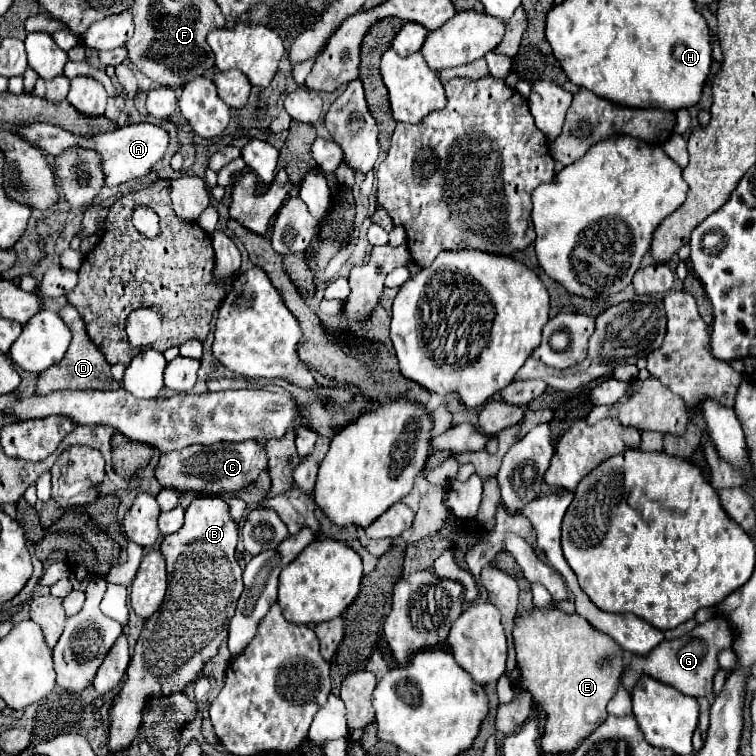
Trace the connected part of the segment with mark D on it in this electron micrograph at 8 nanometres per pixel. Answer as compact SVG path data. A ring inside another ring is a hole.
M71 305L63 307L61 309L61 319L67 323L67 327L71 329L73 333L73 341L69 345L69 351L65 353L63 361L59 361L55 367L47 369L47 373L41 373L39 375L39 381L37 381L37 389L35 393L37 395L45 395L45 393L51 393L51 391L63 391L63 389L119 389L121 385L111 377L111 365L107 363L107 359L103 357L103 353L95 347L95 343L89 341L87 333L85 333L85 325L79 317L79 313L75 309L71 309Z

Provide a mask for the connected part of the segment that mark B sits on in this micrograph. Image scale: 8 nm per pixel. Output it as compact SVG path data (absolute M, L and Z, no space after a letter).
M219 497L193 501L185 509L185 525L177 533L163 537L161 553L167 563L169 587L161 609L145 621L127 667L127 681L111 707L111 755L125 751L135 739L145 699L183 691L205 661L217 653L221 641L227 639L227 625L243 591L243 569L235 559L237 537L237 523L231 521L227 503Z

